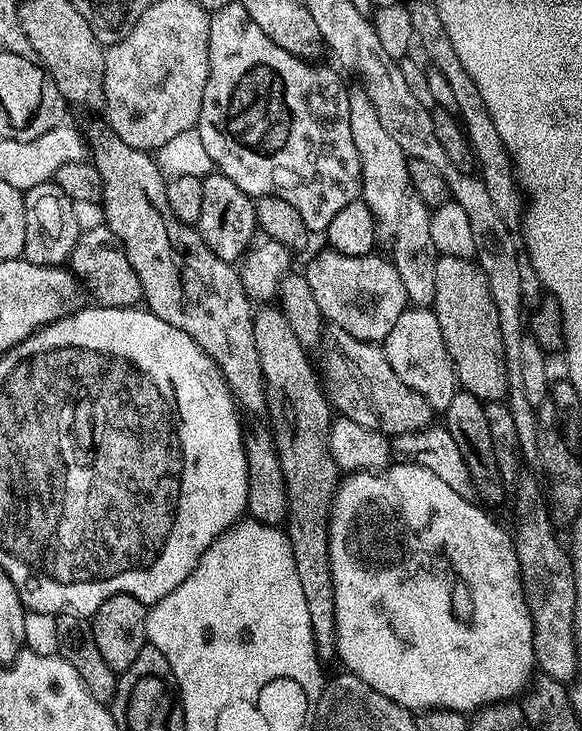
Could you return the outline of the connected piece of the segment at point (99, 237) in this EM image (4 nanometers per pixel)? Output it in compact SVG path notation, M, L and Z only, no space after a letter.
M105 223L80 233L70 257L70 271L101 308L134 308L143 301L142 282L138 280L134 266L130 266L122 242Z

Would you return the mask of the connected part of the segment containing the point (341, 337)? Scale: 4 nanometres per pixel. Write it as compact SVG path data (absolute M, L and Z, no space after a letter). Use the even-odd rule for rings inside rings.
M332 326L324 333L318 355L318 372L323 387L339 415L389 438L420 432L433 423L434 413L430 402L426 402L422 394L410 390L410 386L406 386L406 382L394 374L380 344L359 340L346 334L346 330Z

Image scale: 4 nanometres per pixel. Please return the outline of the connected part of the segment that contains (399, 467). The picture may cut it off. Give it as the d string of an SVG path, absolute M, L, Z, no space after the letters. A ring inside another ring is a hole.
M396 462L383 472L345 475L332 500L328 545L336 595L336 654L339 663L344 663L351 675L362 678L366 686L378 690L378 694L386 694L390 702L398 702L398 706L407 708L413 714L434 708L472 714L486 704L511 701L529 687L534 676L536 654L532 641L532 619L524 597L513 533L509 529L507 532L498 521L491 520L476 502L462 498L462 494L454 494L454 490L450 490L450 486L446 486L446 482L442 482L442 478L436 477L431 470L426 470L426 466Z

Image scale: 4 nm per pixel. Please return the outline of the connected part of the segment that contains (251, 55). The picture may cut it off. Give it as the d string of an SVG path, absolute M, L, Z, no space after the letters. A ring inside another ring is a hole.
M230 2L222 6L218 11L211 13L210 22L210 78L206 78L206 94L202 94L202 110L196 123L195 131L202 138L202 146L206 146L206 154L210 154L213 165L238 186L246 195L253 198L257 196L277 196L286 198L298 214L302 214L302 222L306 222L309 233L327 233L330 222L334 222L335 216L350 202L361 199L360 183L362 182L362 170L360 169L360 155L358 146L354 146L354 137L350 134L350 102L348 101L349 85L332 68L319 68L316 62L309 62L290 54L290 50L282 50L278 42L270 42L266 38L258 22L246 14L246 10L239 2Z

